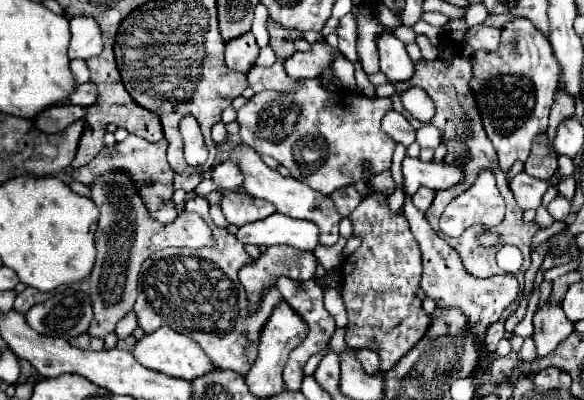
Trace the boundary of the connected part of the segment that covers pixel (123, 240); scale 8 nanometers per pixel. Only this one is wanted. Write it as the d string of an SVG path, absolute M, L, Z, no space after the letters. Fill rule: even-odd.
M106 173L106 177L98 177L92 185L92 201L100 211L98 231L96 231L96 265L92 275L86 281L76 283L76 291L90 295L94 317L88 327L88 335L104 339L108 333L116 329L116 323L126 317L138 295L138 275L140 265L156 251L166 247L190 247L200 249L214 243L210 227L196 213L180 213L176 221L170 225L158 225L158 221L150 221L146 217L146 207L138 193L134 193L134 185L122 177L122 173Z

